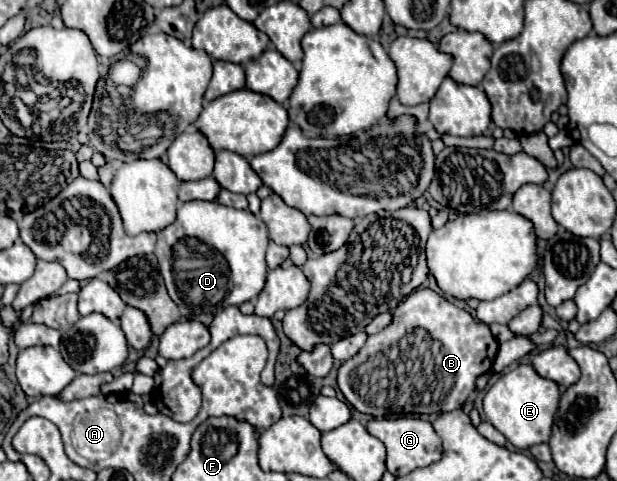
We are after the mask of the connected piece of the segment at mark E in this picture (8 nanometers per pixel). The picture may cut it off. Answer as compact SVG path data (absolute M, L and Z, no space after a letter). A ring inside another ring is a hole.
M518 365L504 373L484 395L484 413L486 419L516 447L528 449L536 443L548 443L552 433L552 423L558 411L560 391L558 385L540 377L532 365Z

